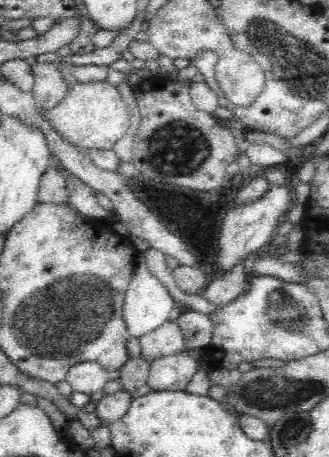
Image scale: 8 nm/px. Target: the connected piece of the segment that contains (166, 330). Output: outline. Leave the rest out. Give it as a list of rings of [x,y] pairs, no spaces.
[[[168,321],[144,336],[139,336],[140,357],[151,364],[163,356],[175,355],[186,351],[184,335],[177,321]]]

